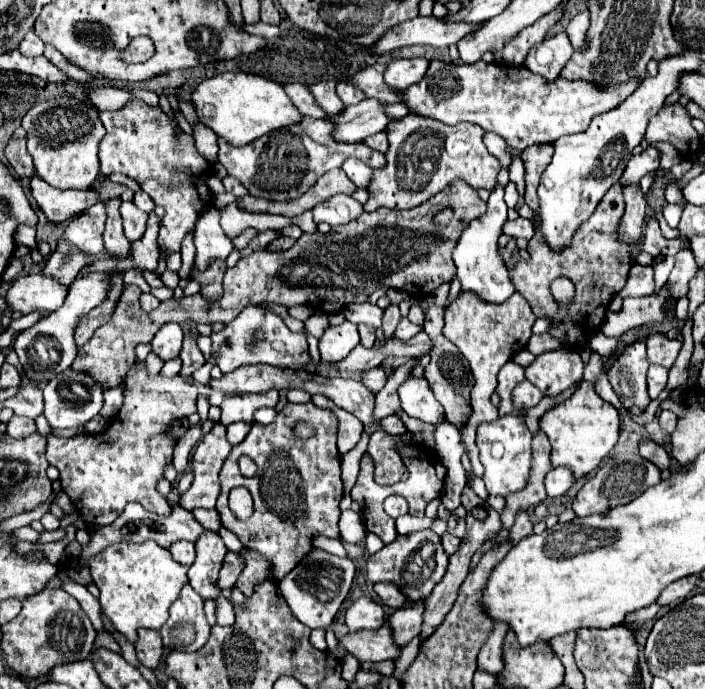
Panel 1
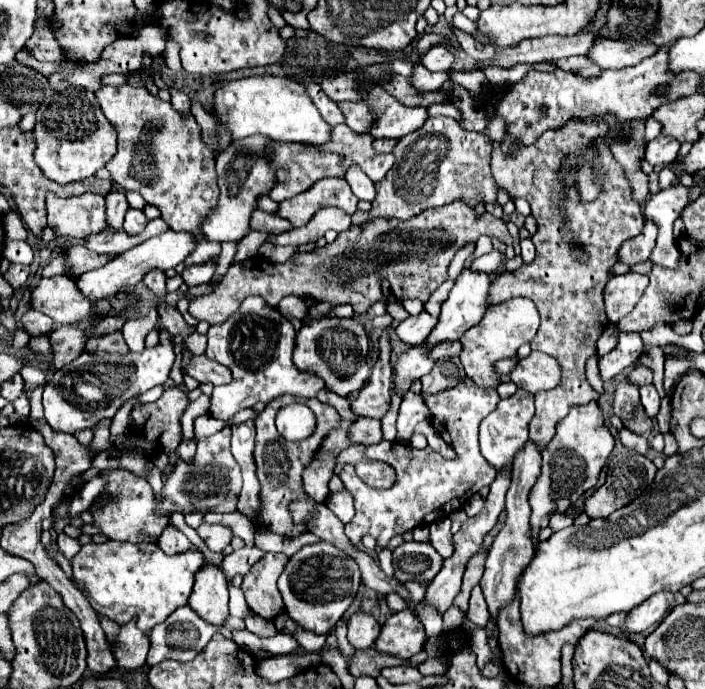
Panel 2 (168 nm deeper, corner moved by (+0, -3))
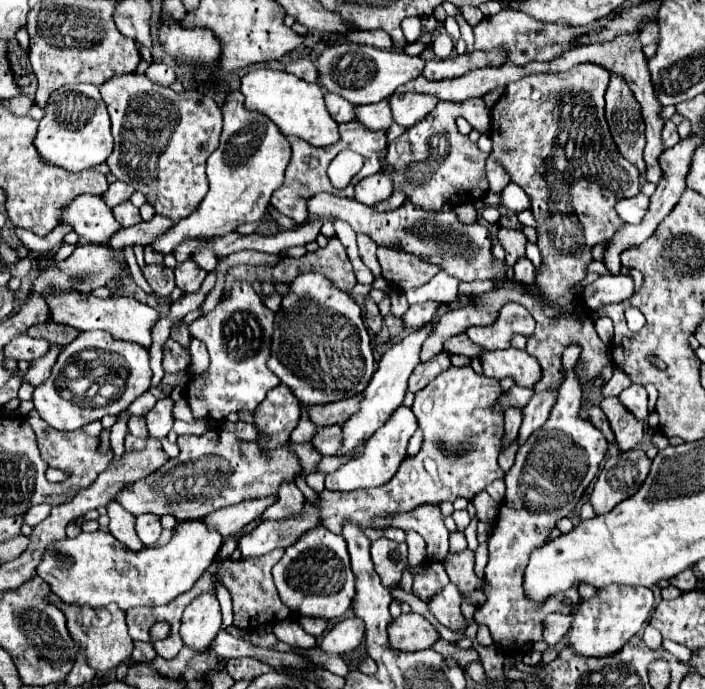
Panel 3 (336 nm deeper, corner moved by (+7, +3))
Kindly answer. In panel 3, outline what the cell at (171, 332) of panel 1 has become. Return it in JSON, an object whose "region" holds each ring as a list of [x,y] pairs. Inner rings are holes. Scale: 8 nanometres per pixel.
{"region":[[[91,330],[91,332],[81,332],[79,338],[71,344],[71,346],[63,346],[61,354],[53,366],[53,372],[49,376],[49,380],[41,386],[35,388],[33,392],[33,404],[39,412],[39,416],[43,420],[47,420],[49,426],[53,426],[55,430],[61,432],[71,432],[71,430],[79,430],[81,426],[101,420],[107,414],[119,414],[123,412],[137,396],[141,396],[143,392],[149,390],[151,384],[151,368],[149,368],[149,350],[141,350],[141,346],[133,344],[133,342],[123,342],[123,340],[115,340],[111,334],[105,334],[101,330]],[[65,378],[89,378],[93,380],[91,384],[91,394],[87,396],[75,396],[73,390],[69,390],[69,384],[65,384]]]}

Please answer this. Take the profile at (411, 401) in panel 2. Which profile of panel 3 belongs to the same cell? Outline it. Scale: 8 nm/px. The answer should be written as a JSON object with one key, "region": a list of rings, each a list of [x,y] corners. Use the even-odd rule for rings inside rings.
{"region":[[[401,406],[393,412],[393,416],[389,418],[389,422],[385,422],[365,444],[365,450],[359,458],[349,460],[347,464],[343,464],[339,470],[331,472],[325,476],[325,488],[327,490],[349,490],[349,488],[377,488],[387,484],[401,460],[407,456],[407,442],[413,436],[413,432],[417,430],[417,418],[413,414],[411,408]]]}

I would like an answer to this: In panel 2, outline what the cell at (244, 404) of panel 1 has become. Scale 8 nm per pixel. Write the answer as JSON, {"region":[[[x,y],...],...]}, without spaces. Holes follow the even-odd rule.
{"region":[[[248,296],[238,312],[234,312],[224,324],[210,326],[206,356],[228,366],[232,370],[234,382],[226,386],[216,386],[212,392],[210,414],[218,420],[230,420],[244,408],[252,408],[258,402],[272,402],[282,394],[292,394],[300,398],[316,398],[324,388],[320,376],[302,372],[294,366],[292,354],[296,350],[296,330],[288,318],[284,318],[276,308],[268,306],[260,296]]]}

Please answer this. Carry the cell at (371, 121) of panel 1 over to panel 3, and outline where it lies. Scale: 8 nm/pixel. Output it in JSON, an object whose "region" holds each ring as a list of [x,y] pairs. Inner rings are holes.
{"region":[[[407,92],[407,94],[393,94],[389,102],[391,102],[393,120],[405,128],[411,128],[437,106],[439,98],[433,94]]]}

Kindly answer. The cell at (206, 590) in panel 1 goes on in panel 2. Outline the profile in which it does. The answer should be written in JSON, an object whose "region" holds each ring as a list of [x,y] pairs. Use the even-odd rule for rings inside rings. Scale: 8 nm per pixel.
{"region":[[[206,560],[194,576],[194,590],[188,600],[192,610],[210,624],[222,624],[228,616],[228,580],[224,572]]]}

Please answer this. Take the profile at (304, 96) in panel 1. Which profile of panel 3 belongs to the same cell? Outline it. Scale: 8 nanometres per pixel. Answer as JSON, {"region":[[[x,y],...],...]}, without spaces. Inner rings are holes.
{"region":[[[325,92],[325,102],[327,102],[327,108],[331,112],[331,116],[341,124],[341,122],[351,122],[357,118],[355,114],[355,106],[351,102],[347,102],[345,98],[341,98],[339,94],[329,94]]]}

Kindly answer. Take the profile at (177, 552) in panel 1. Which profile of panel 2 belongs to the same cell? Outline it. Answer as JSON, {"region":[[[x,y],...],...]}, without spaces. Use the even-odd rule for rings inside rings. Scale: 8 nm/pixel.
{"region":[[[168,524],[168,528],[164,530],[164,534],[160,534],[158,538],[158,546],[166,552],[166,554],[182,554],[188,550],[198,550],[176,526]]]}

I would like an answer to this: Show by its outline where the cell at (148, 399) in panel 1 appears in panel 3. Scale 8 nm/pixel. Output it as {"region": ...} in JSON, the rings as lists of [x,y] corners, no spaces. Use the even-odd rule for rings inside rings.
{"region":[[[111,502],[107,506],[107,516],[109,516],[109,532],[121,542],[125,544],[129,550],[141,550],[143,542],[137,538],[135,532],[135,516],[129,514],[123,506],[119,506],[117,502]]]}

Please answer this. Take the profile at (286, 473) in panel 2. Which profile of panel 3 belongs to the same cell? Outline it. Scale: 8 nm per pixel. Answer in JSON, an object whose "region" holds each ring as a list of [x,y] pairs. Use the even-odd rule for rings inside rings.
{"region":[[[279,384],[273,390],[269,390],[265,402],[257,406],[253,416],[257,428],[261,430],[259,444],[261,446],[275,444],[277,448],[289,440],[291,430],[299,424],[301,410],[291,390],[285,384]]]}

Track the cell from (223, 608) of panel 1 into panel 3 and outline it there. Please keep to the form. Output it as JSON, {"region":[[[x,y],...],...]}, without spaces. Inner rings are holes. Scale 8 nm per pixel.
{"region":[[[323,526],[303,534],[297,544],[285,548],[283,558],[273,566],[273,580],[281,602],[295,616],[323,616],[327,620],[345,614],[353,602],[353,572],[349,570],[349,554],[345,540]]]}

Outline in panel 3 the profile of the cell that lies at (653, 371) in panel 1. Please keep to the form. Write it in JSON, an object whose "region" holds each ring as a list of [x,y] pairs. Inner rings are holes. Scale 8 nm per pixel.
{"region":[[[631,384],[619,394],[619,402],[637,418],[645,420],[647,418],[647,392],[639,384]]]}

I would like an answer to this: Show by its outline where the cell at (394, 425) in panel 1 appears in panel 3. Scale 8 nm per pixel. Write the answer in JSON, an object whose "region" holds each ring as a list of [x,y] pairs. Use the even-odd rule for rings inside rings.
{"region":[[[327,426],[327,428],[319,428],[315,432],[315,436],[311,438],[313,448],[321,454],[321,456],[333,456],[337,450],[337,442],[341,442],[341,426]]]}

